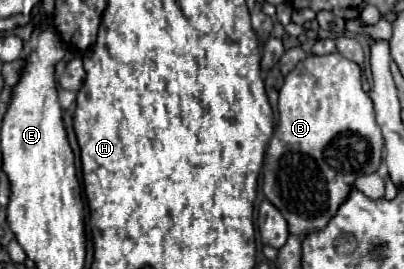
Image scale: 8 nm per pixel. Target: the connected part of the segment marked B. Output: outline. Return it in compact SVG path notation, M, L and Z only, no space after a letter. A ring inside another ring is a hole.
M332 53L332 55L308 55L304 61L300 61L284 79L284 85L280 89L280 101L278 101L278 125L274 129L274 135L270 139L270 145L266 149L266 163L264 163L264 173L262 173L262 191L266 195L266 199L284 215L284 219L288 221L288 229L292 235L300 235L300 233L310 233L310 231L318 231L322 227L326 227L326 223L330 221L330 217L334 217L334 213L338 211L340 203L348 197L348 193L354 189L354 181L356 175L368 175L378 171L380 163L382 163L382 147L384 147L384 139L380 133L380 127L376 123L376 115L374 115L374 103L368 97L368 93L362 89L360 83L360 67L354 61L348 61L346 57L342 57L340 53Z

